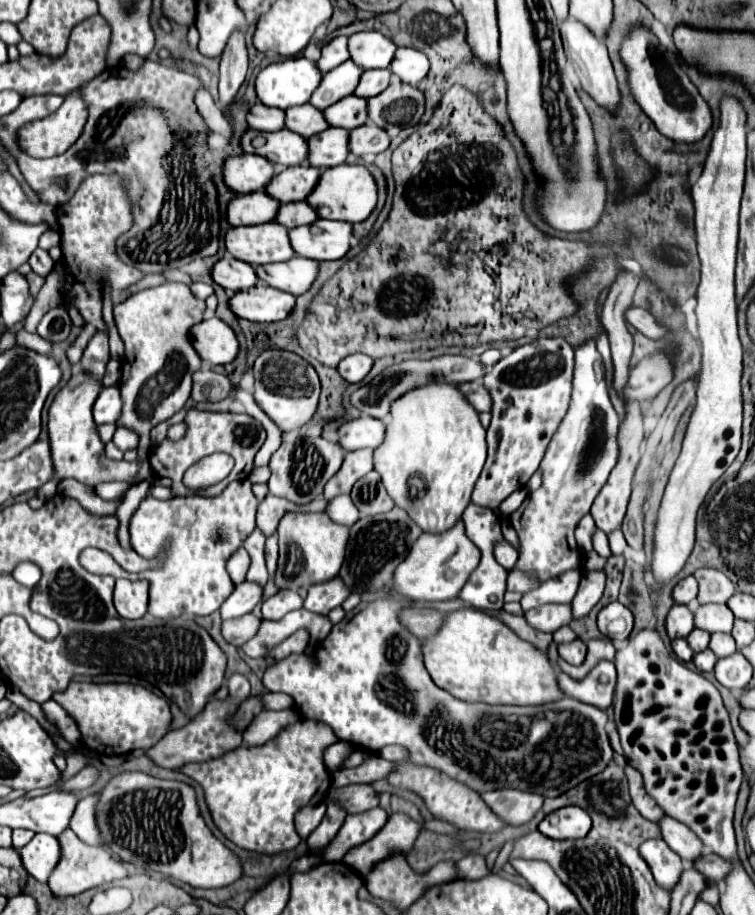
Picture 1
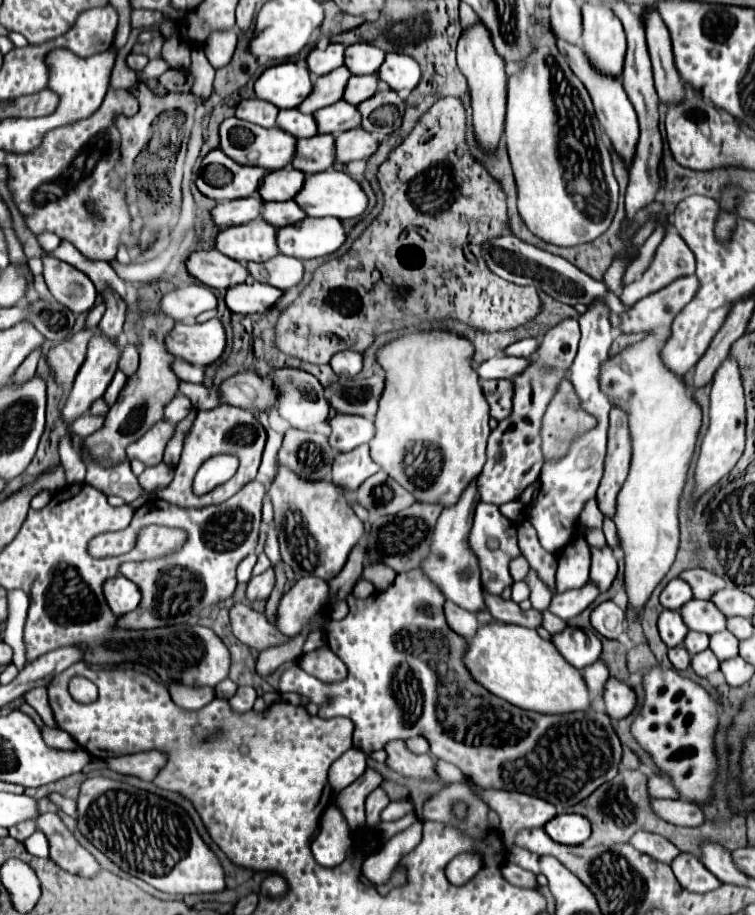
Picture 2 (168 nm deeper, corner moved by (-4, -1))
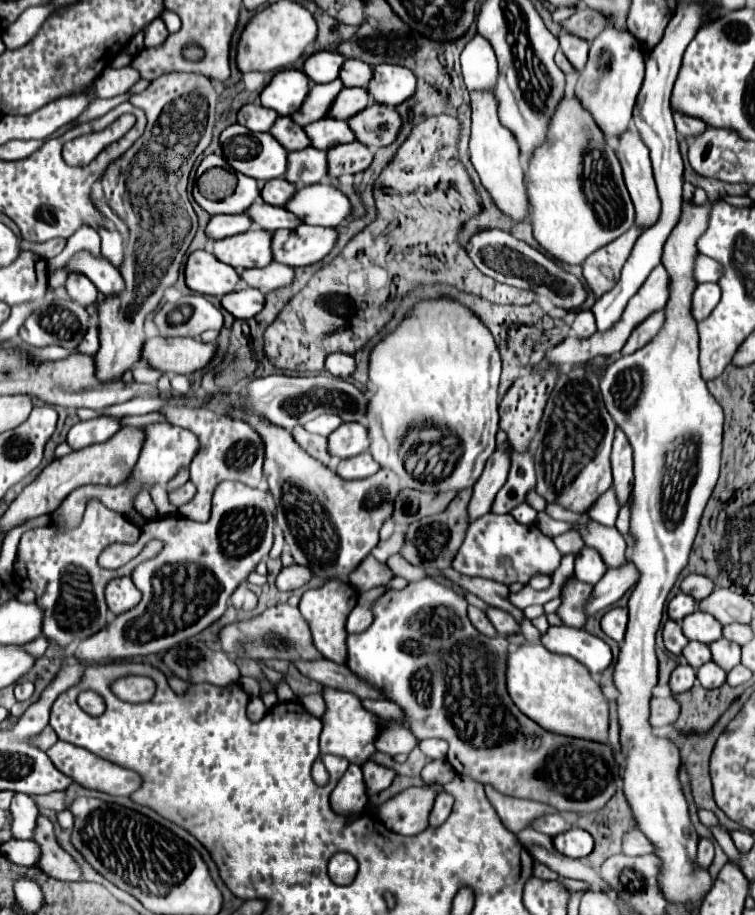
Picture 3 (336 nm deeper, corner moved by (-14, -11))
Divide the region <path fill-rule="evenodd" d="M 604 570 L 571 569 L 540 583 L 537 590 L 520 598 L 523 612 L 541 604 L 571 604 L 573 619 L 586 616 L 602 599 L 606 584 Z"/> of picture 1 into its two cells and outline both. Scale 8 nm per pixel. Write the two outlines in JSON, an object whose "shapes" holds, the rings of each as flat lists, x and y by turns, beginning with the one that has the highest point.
{"shapes":[[[571,569,560,576,540,583,537,590,528,592,520,598,523,612,528,612,541,604,571,604,578,591,583,569]],[[584,570,578,591,572,599,573,619,586,616,602,599,606,584,604,570]]]}

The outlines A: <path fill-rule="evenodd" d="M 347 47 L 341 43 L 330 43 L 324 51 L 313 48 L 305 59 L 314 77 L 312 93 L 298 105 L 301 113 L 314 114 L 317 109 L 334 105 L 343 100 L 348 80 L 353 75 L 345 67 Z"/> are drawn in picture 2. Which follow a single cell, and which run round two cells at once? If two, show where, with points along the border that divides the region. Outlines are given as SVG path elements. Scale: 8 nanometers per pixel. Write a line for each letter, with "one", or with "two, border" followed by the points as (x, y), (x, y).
A: two, border (344, 66), (339, 66), (325, 74), (314, 77)

